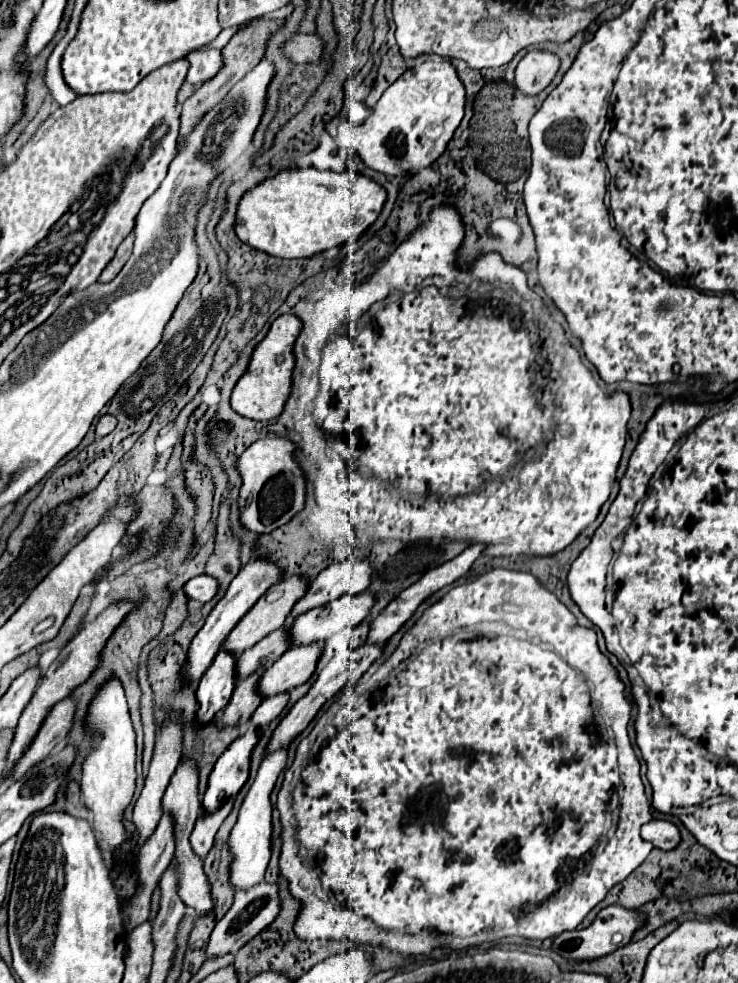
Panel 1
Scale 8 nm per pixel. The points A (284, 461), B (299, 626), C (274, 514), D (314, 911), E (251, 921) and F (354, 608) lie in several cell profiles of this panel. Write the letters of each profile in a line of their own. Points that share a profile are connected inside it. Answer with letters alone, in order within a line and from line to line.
A C
B F
D
E

